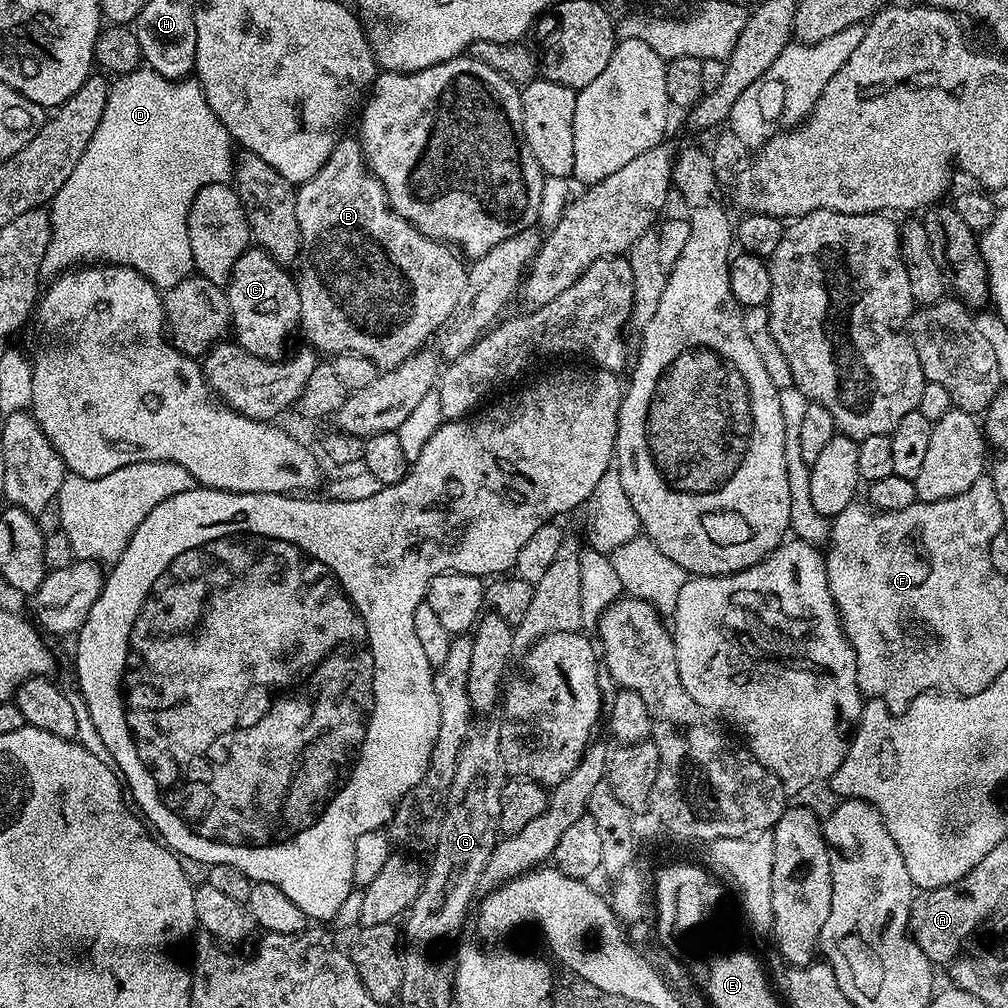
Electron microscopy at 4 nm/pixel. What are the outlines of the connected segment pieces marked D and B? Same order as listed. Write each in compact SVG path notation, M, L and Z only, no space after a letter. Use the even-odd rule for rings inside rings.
M140 66L135 72L126 73L111 81L106 98L106 108L102 110L102 122L98 122L98 130L94 130L94 136L90 138L90 144L86 146L86 154L74 166L74 171L66 182L62 182L62 190L52 199L50 215L52 218L52 237L50 246L46 246L46 254L42 258L41 273L45 277L55 278L61 272L67 272L73 266L92 266L97 262L110 264L121 264L127 268L138 270L161 290L167 290L178 286L186 277L193 275L194 265L192 262L192 251L190 250L190 234L188 233L188 215L190 206L198 194L200 188L211 184L228 184L234 176L234 141L222 126L220 119L210 110L206 102L204 92L200 88L200 81L195 78L182 80L167 80L162 78L150 67Z
M341 138L336 143L336 149L330 154L330 158L322 166L322 170L318 174L314 174L314 178L310 178L305 184L296 188L296 205L298 206L298 230L300 231L300 254L298 257L300 273L297 271L294 279L300 299L299 327L302 332L304 328L304 336L309 340L305 341L321 353L324 351L332 352L331 354L341 352L362 354L366 358L370 358L370 362L374 362L377 369L380 370L398 366L402 362L406 362L406 358L410 358L415 352L421 351L427 345L424 343L427 340L429 343L435 337L442 322L446 322L446 318L450 318L450 310L454 310L454 306L466 286L468 268L466 264L463 264L465 261L462 259L461 253L455 247L445 244L443 240L431 240L410 222L406 222L406 218L402 218L388 207L384 187L380 184L379 178L369 172L367 164L364 163L364 156L360 153L360 141L356 138L352 138L352 140Z

